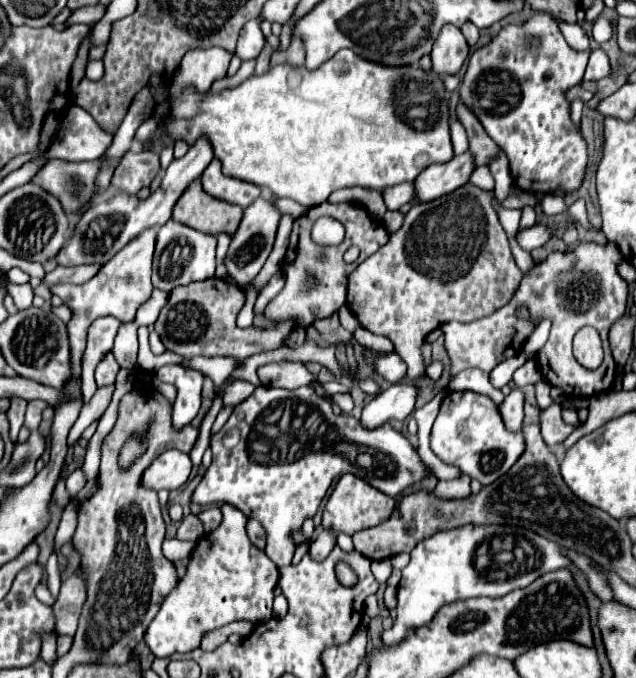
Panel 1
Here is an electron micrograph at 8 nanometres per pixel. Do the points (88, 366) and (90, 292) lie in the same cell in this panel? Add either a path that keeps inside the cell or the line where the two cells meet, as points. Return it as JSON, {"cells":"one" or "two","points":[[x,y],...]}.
{"cells":"two","points":[[79,377],[82,373],[81,353],[85,348],[87,329],[92,325],[92,322],[101,317],[114,317],[121,323]]}

